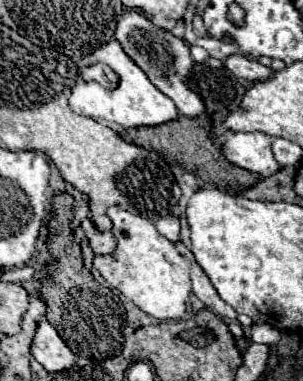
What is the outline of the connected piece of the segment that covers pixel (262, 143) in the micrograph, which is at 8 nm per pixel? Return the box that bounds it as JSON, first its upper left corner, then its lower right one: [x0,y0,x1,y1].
[222,131,280,177]

